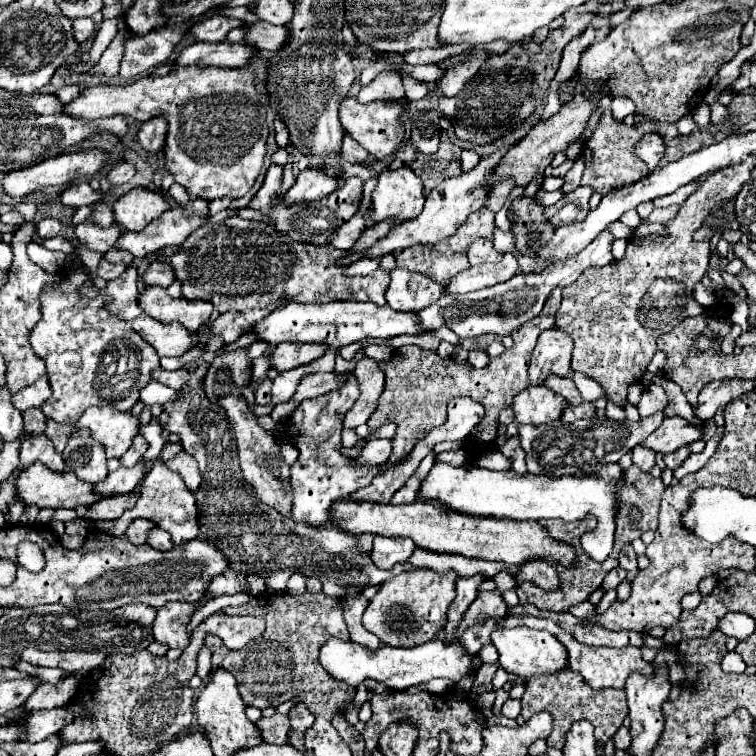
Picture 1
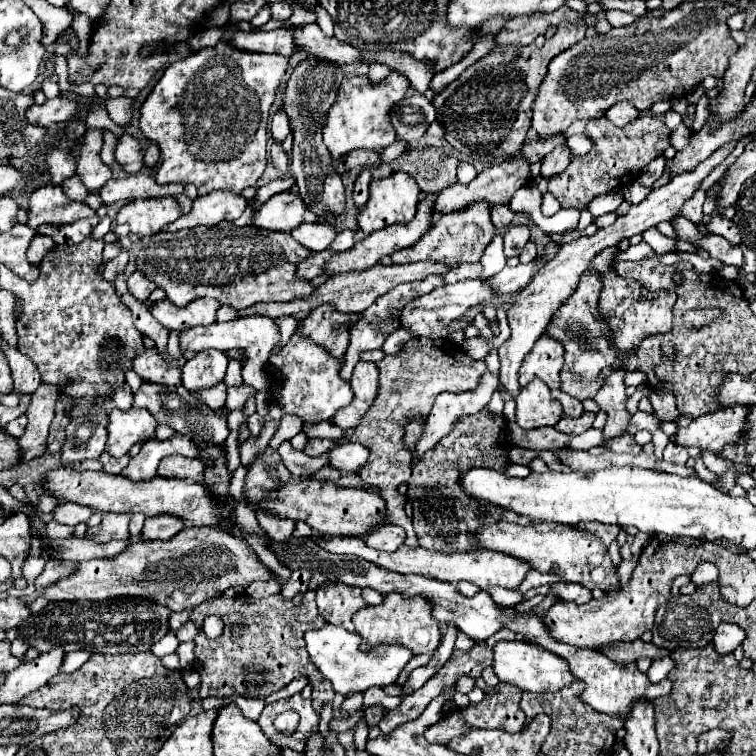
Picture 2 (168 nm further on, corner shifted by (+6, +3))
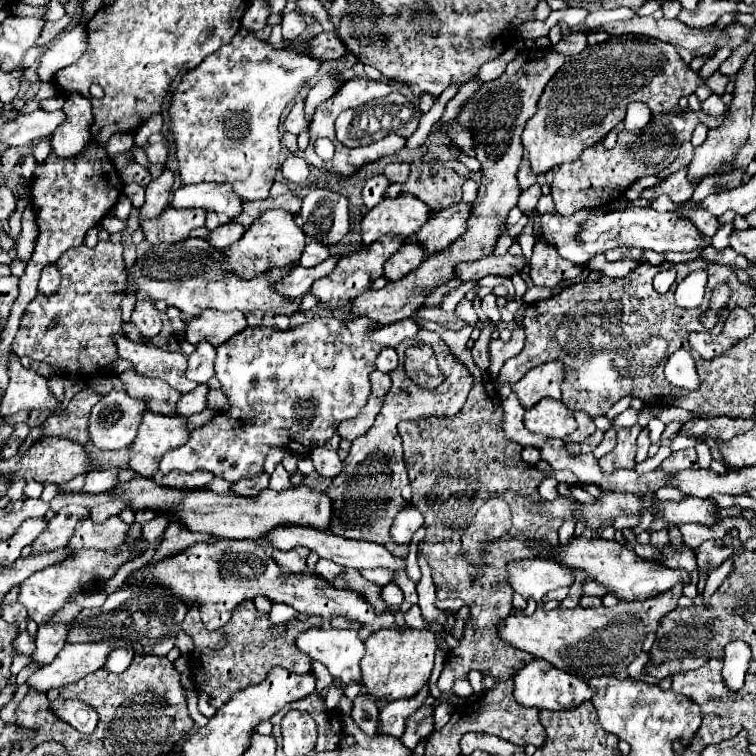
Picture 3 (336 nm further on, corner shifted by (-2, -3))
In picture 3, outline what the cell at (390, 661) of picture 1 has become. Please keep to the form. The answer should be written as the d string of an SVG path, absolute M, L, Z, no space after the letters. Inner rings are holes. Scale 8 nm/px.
M308 629L298 635L296 645L302 653L308 653L314 661L326 665L330 675L342 683L342 687L350 683L362 685L360 659L364 655L364 643L358 639L356 631L348 629Z

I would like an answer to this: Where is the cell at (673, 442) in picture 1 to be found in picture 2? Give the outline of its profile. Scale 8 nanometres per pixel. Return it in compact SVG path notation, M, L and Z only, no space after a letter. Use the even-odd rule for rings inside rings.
M736 405L702 415L698 419L680 415L676 419L676 443L684 447L694 445L720 455L726 445L734 445L734 441L742 437L742 429L746 429L746 413L750 413L750 407Z

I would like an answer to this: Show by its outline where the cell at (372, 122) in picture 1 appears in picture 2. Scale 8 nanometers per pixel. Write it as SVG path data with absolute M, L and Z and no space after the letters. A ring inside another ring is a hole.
M392 71L380 83L372 83L366 75L344 75L342 85L338 89L336 107L332 105L326 115L326 125L322 129L322 139L332 157L344 157L354 149L372 149L382 151L390 143L396 141L396 131L390 125L390 109L396 101L406 97L410 83L404 75Z

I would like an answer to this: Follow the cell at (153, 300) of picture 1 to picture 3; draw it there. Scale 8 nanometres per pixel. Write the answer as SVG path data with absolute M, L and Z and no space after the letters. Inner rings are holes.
M206 309L202 315L186 321L186 341L192 345L208 341L210 345L218 347L242 329L246 329L242 311L222 313L216 309Z

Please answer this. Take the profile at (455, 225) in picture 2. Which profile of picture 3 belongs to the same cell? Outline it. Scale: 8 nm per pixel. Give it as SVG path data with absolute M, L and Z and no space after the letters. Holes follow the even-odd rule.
M406 243L404 247L400 247L398 253L394 253L386 263L384 263L384 277L388 281L400 279L402 275L414 271L414 267L420 267L420 263L426 259L426 249L422 247L422 243Z

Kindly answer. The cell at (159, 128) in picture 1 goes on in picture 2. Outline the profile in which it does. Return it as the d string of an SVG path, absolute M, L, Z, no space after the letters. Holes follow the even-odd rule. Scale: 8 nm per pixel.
M150 141L150 145L144 151L144 167L148 169L156 169L160 165L160 153L158 153L158 145Z

